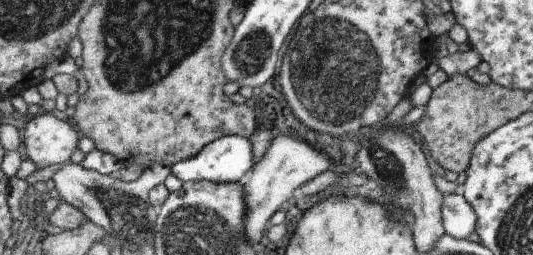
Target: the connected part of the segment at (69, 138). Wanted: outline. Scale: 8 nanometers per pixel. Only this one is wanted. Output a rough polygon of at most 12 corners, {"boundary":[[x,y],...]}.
{"boundary":[[56,112],[31,116],[20,133],[38,169],[70,162],[76,130]]}

